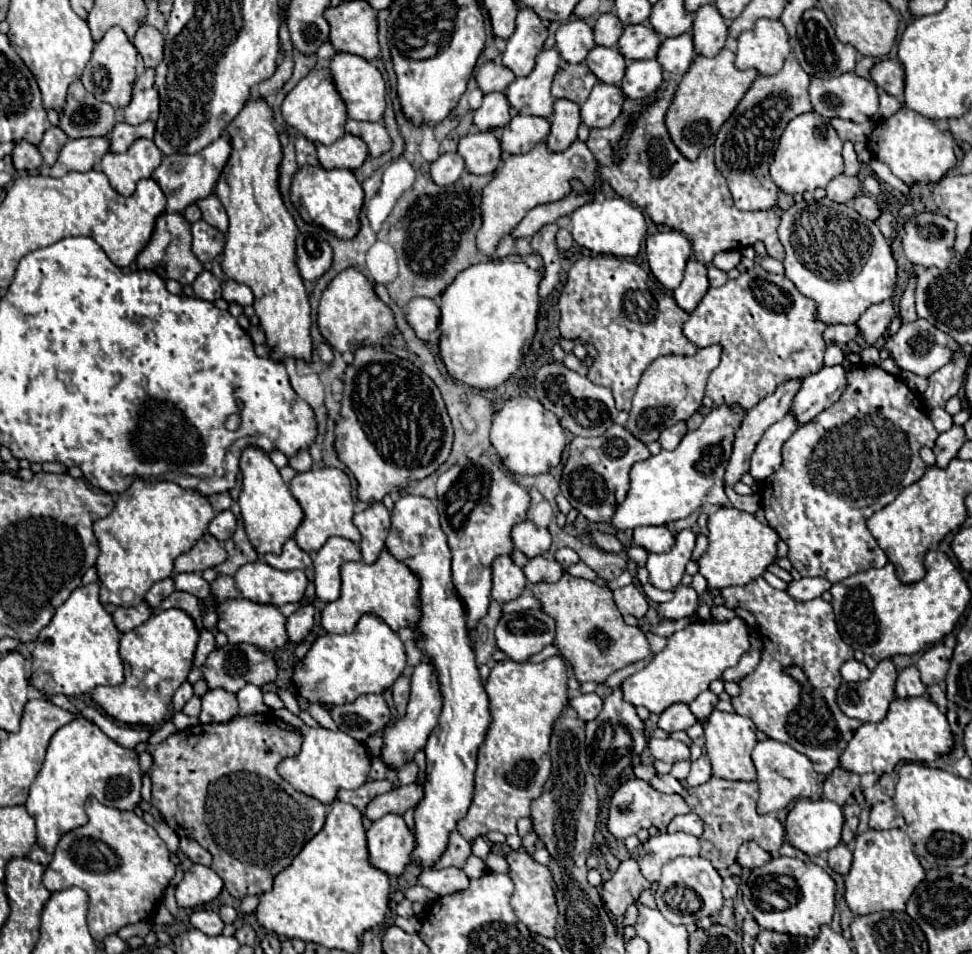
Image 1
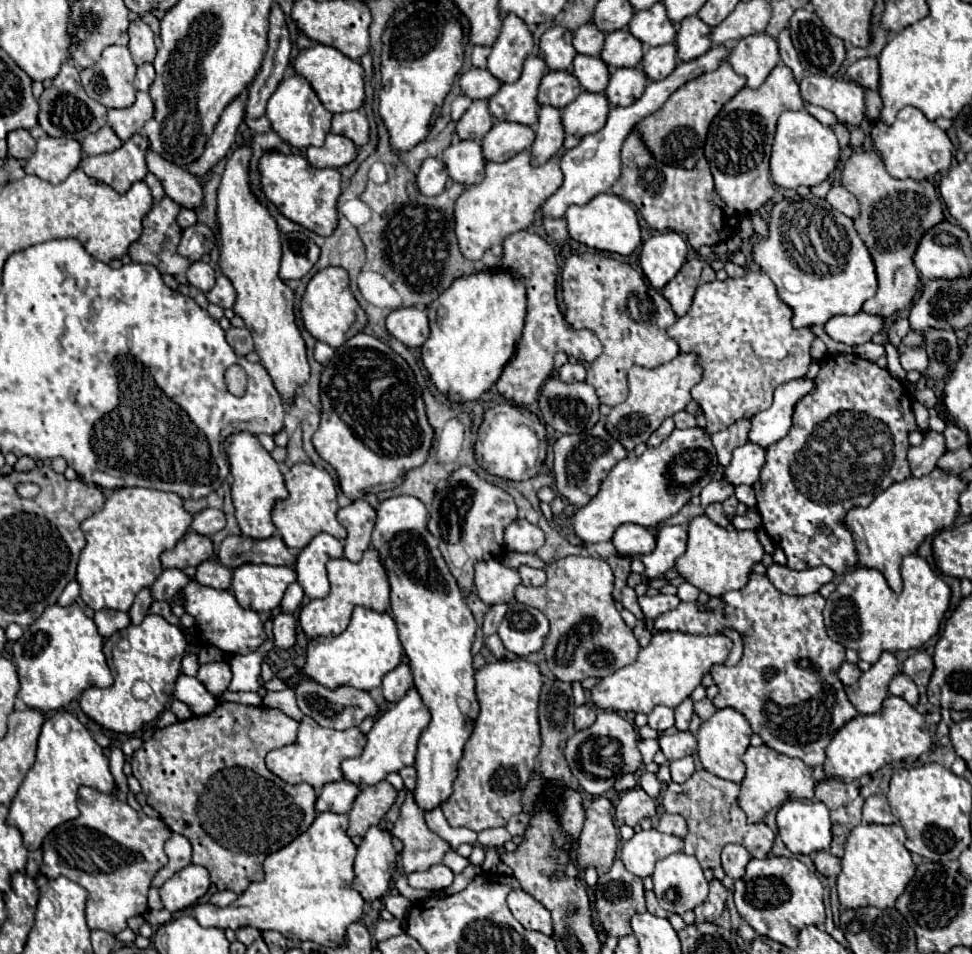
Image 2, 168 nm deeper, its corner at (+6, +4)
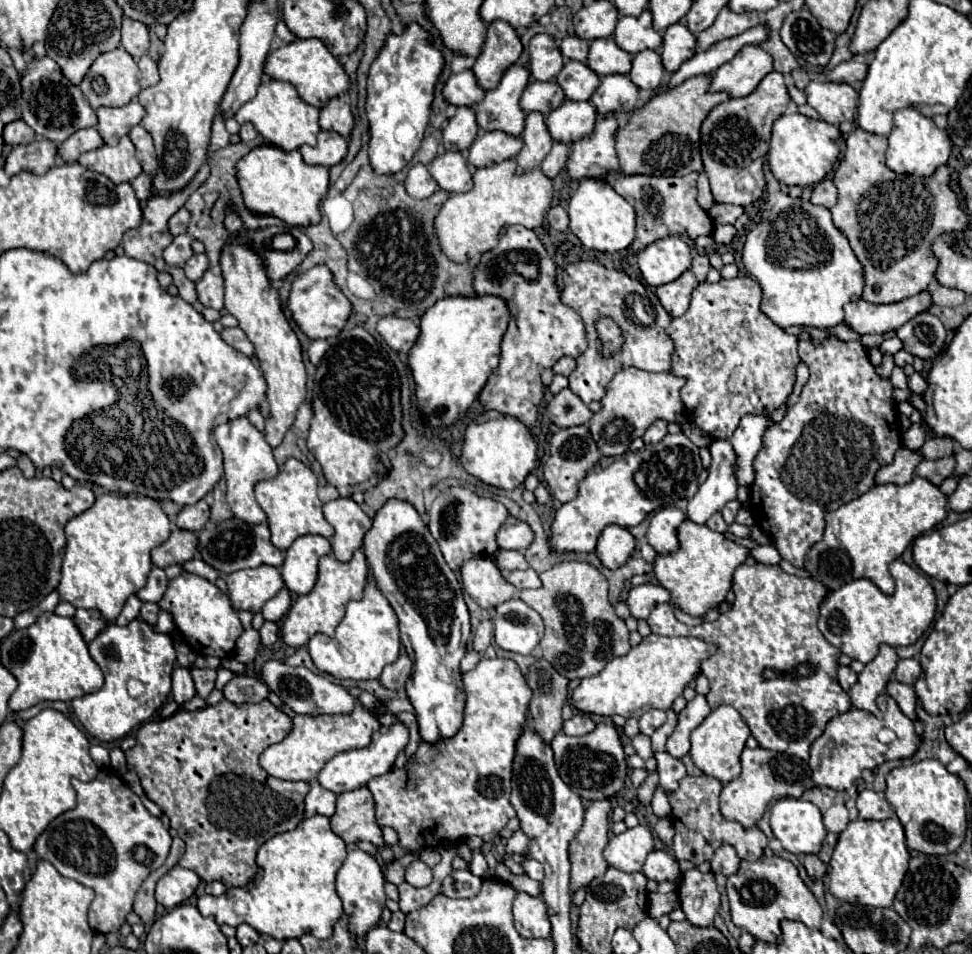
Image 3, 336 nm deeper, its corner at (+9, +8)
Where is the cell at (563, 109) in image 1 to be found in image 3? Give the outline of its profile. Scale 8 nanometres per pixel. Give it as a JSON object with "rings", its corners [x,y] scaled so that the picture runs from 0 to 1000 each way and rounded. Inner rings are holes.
{"rings":[[[555,116],[542,118],[540,125],[540,137],[538,137],[538,156],[532,162],[532,179],[540,181],[552,173],[557,173],[557,169],[561,167],[561,162],[567,158],[569,146],[565,142],[563,129],[561,129],[561,121]]]}

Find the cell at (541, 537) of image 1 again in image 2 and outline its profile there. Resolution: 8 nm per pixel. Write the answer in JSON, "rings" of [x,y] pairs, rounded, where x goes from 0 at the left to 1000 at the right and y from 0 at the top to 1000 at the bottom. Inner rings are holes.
{"rings":[[[531,544],[521,552],[519,567],[525,578],[551,580],[560,571],[560,559],[553,550],[547,550],[541,544]]]}

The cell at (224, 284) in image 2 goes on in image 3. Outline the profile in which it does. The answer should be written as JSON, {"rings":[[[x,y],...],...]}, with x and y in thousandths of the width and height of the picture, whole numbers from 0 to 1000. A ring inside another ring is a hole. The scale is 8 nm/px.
{"rings":[[[213,284],[209,292],[203,295],[203,309],[211,322],[219,322],[225,326],[229,322],[229,309],[231,309],[229,290]]]}

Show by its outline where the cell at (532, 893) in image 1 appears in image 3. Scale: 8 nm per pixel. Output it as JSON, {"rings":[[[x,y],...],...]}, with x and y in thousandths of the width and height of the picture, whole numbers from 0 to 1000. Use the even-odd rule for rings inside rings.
{"rings":[[[532,936],[528,944],[530,974],[538,982],[567,982],[567,965],[563,959],[563,949],[557,940],[546,940],[542,936]]]}

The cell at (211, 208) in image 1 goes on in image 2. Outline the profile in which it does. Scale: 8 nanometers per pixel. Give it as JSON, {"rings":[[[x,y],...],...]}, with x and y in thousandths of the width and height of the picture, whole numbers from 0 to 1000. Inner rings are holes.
{"rings":[[[154,154],[150,158],[150,171],[152,171],[152,179],[165,188],[175,209],[179,209],[191,219],[202,219],[204,215],[208,215],[208,196],[198,181],[181,175],[179,171],[173,171]]]}

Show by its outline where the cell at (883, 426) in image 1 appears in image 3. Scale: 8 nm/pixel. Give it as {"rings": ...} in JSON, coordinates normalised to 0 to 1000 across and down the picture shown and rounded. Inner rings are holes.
{"rings":[[[855,353],[841,364],[832,357],[824,357],[822,372],[824,378],[830,381],[834,393],[826,404],[822,420],[810,429],[806,441],[787,452],[785,469],[775,483],[777,504],[773,508],[771,534],[779,552],[783,550],[783,557],[795,563],[803,584],[818,594],[828,594],[832,575],[847,565],[849,540],[900,510],[902,494],[917,487],[921,473],[927,469],[927,454],[919,404],[915,397],[902,393],[892,366],[884,357],[869,360]]]}

